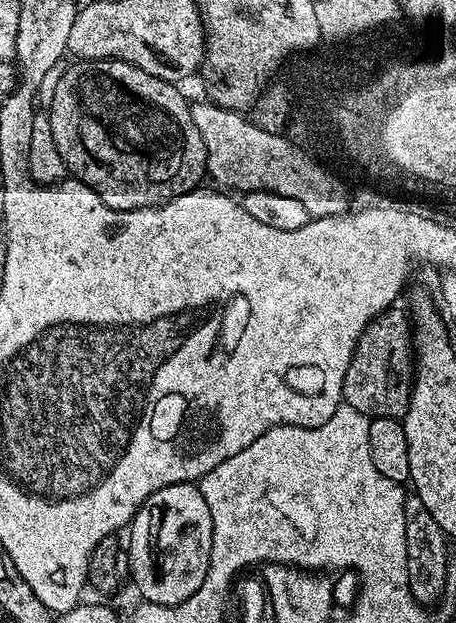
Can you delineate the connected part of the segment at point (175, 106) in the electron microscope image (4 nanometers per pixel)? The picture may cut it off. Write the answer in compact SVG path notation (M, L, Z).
M84 61L71 63L67 70L59 77L59 82L52 91L51 109L49 116L51 118L51 130L53 131L53 143L57 143L57 151L61 151L61 159L68 170L71 169L76 178L82 181L92 189L97 196L109 207L129 211L130 209L147 209L150 205L163 205L182 193L188 193L189 190L196 188L199 181L207 173L207 148L205 139L201 139L201 131L197 129L197 123L193 121L191 114L192 102L187 101L187 97L182 93L178 84L157 79L137 67L133 67L128 61Z

